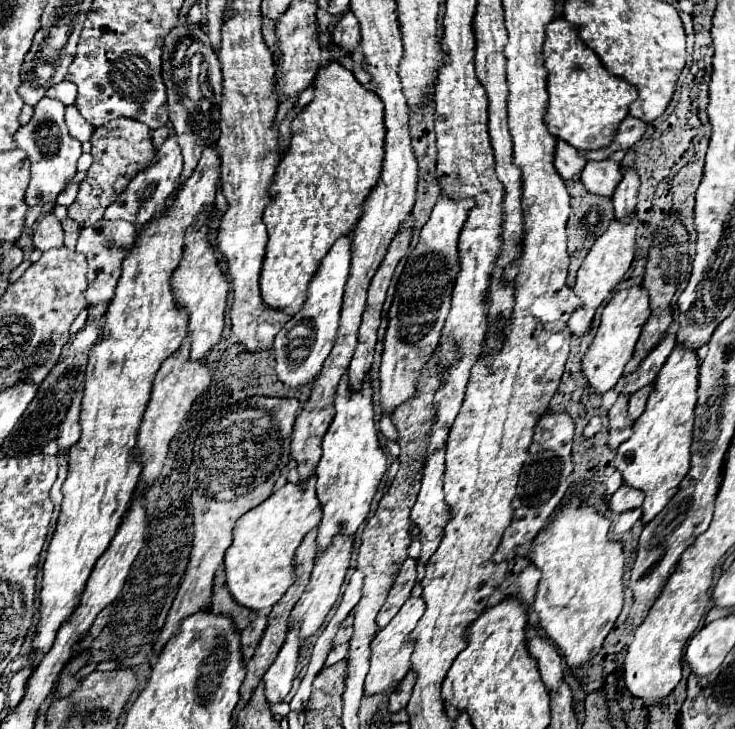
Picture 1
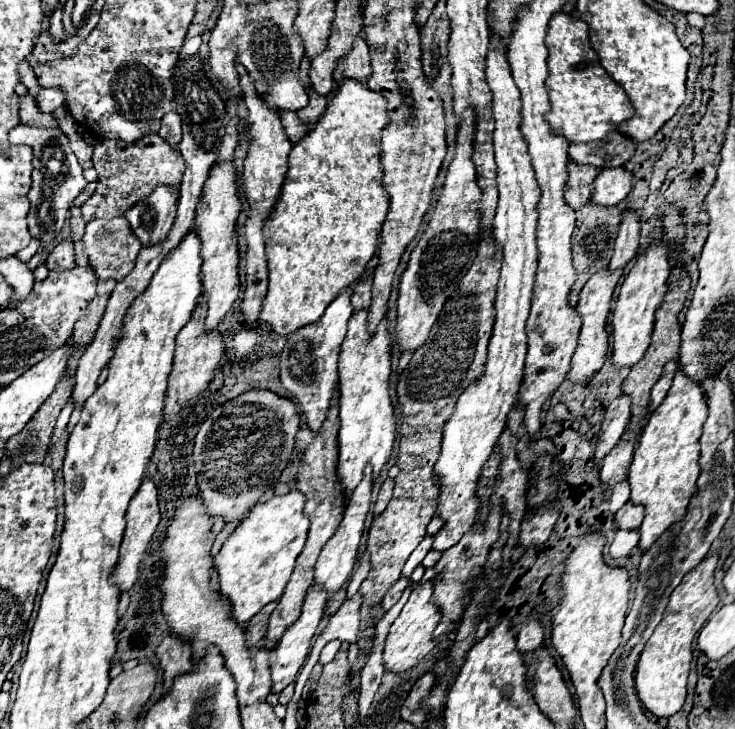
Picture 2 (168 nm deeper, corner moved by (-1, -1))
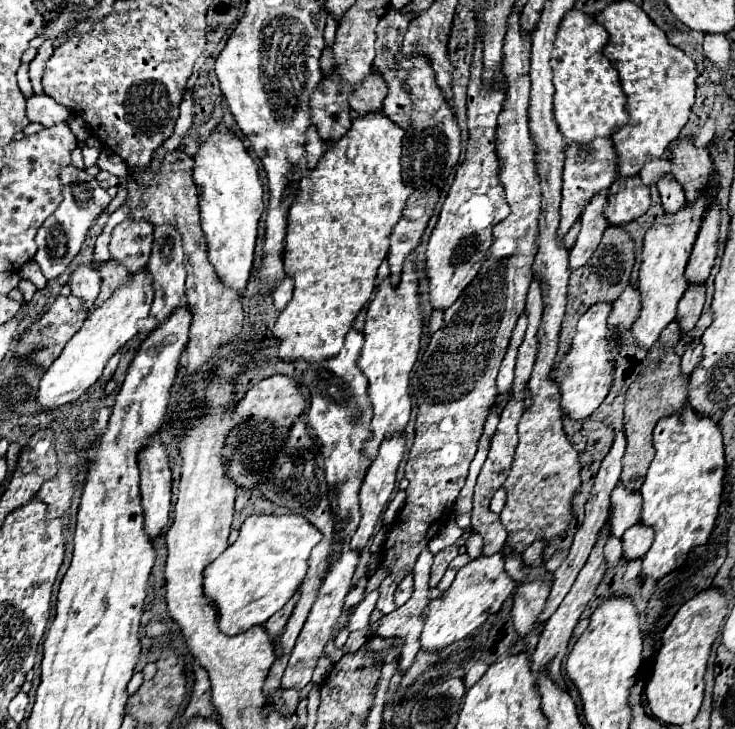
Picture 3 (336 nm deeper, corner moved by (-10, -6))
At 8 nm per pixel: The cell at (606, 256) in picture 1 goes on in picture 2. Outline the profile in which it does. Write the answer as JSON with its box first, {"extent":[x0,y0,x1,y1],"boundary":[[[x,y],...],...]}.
{"extent":[567,269,621,385],"boundary":[[[603,269],[599,273],[593,275],[593,279],[587,281],[587,285],[581,289],[579,293],[579,303],[577,303],[577,313],[583,319],[583,327],[581,327],[581,335],[579,335],[579,345],[575,349],[575,355],[571,359],[571,369],[567,373],[567,381],[573,385],[581,385],[581,383],[589,383],[597,371],[603,367],[605,357],[607,357],[607,345],[609,345],[609,333],[607,333],[607,315],[611,311],[611,299],[615,293],[615,287],[621,279],[621,271],[609,271]]]}

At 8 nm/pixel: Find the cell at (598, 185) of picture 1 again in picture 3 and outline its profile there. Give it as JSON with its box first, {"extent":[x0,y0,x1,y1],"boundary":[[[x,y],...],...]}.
{"extent":[604,176,650,224],"boundary":[[[638,176],[618,178],[608,190],[604,216],[610,224],[626,224],[650,208],[650,190]]]}

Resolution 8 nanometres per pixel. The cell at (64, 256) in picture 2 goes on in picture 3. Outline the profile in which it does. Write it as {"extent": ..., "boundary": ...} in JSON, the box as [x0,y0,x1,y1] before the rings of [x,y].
{"extent":[68,264,100,310],"boundary":[[[80,264],[68,278],[68,286],[74,296],[82,298],[86,304],[86,310],[94,310],[94,300],[100,292],[100,276],[94,268]]]}

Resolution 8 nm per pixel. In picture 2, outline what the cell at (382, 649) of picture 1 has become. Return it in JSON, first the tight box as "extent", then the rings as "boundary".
{"extent":[383,581,443,673],"boundary":[[[425,581],[425,583],[415,585],[415,589],[413,589],[409,601],[405,603],[401,615],[395,619],[395,623],[389,629],[389,635],[385,641],[385,651],[383,651],[383,661],[385,661],[387,669],[393,673],[401,673],[401,671],[415,667],[437,645],[433,631],[439,625],[443,615],[441,615],[441,609],[431,601],[433,583],[435,581]]]}

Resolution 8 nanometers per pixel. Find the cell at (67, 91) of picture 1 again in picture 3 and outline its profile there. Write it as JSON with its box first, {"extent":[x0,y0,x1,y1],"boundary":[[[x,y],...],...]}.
{"extent":[26,94,72,128],"boundary":[[[46,94],[28,98],[26,114],[28,114],[30,122],[38,122],[44,128],[56,126],[60,122],[70,122],[70,118],[72,118],[72,112],[66,106],[58,104],[54,98],[50,98]]]}

